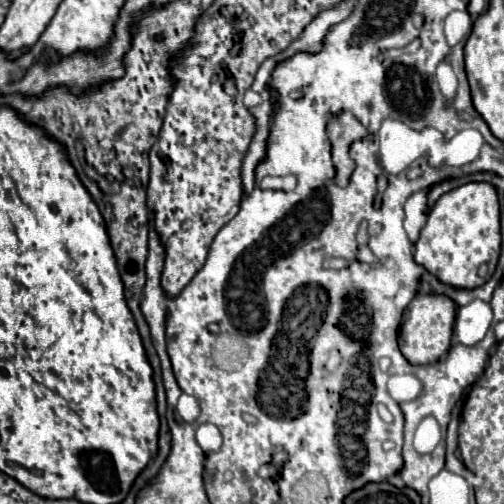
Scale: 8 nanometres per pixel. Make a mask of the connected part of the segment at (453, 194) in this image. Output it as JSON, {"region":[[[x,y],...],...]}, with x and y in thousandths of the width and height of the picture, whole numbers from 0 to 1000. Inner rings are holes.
{"region":[[[933,359],[881,383],[849,423],[849,438],[833,458],[821,498],[825,522],[865,546],[877,562],[925,573],[960,565],[976,550],[988,510],[992,403],[984,371],[960,359]],[[952,534],[964,542],[952,542]]]}

